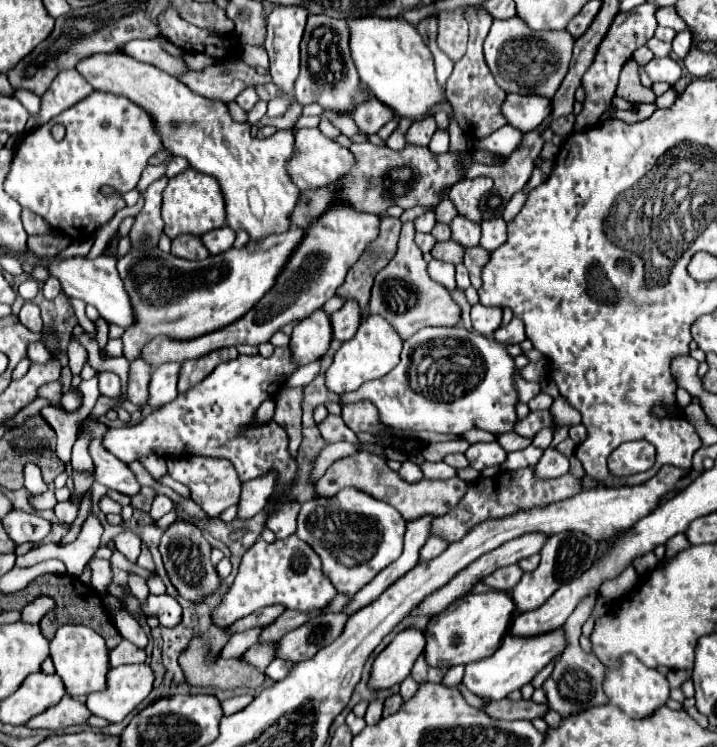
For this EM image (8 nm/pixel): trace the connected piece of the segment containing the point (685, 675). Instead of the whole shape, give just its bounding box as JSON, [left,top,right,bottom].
[667,670,692,688]

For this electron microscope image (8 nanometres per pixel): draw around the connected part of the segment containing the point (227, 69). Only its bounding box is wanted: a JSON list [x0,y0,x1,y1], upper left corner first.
[177,59,271,104]

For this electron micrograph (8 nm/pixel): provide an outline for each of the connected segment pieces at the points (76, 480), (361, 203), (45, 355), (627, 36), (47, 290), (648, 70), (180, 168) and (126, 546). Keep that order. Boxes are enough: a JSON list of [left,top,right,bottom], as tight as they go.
[[71,470,95,504],[289,142,471,228],[27,344,53,364],[575,2,657,132],[43,276,61,300],[645,56,681,84],[167,158,189,178],[115,530,141,564]]

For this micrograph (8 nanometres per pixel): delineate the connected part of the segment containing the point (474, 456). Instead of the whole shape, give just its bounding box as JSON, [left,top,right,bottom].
[465,442,507,472]

